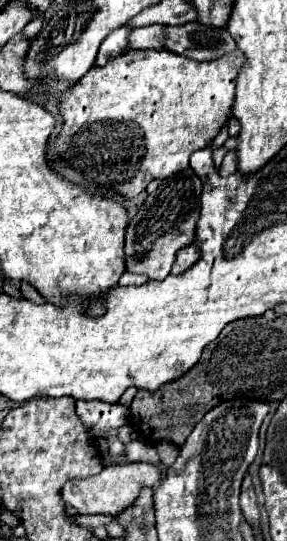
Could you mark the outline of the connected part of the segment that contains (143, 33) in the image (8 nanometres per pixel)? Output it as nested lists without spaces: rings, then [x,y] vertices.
[[[146,26],[134,28],[128,36],[128,46],[124,52],[144,50],[144,48],[164,48],[164,26]]]

